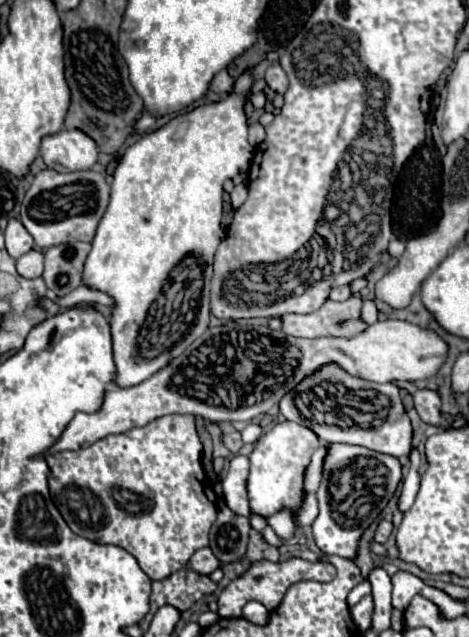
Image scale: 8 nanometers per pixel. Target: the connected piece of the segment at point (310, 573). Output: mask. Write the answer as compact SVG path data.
M288 558L284 562L268 562L268 560L260 560L260 562L252 562L250 568L238 576L236 580L232 580L220 594L218 598L218 614L222 618L240 618L240 612L242 612L242 606L250 600L256 600L260 604L264 604L266 608L274 610L286 590L294 584L294 582L300 582L300 580L316 580L319 582L328 582L336 576L336 569L334 566L323 562L308 562L304 558Z

